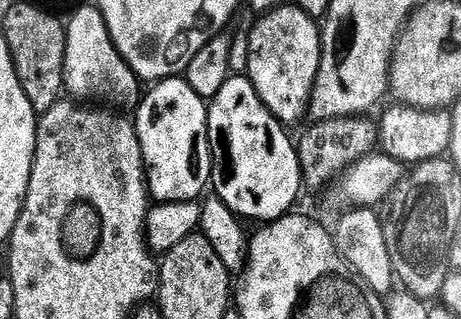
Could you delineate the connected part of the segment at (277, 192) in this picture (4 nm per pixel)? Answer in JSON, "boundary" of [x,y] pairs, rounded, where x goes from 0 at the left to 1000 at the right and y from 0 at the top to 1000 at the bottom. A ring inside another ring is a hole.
{"boundary":[[[503,232],[451,326],[451,442],[460,461],[458,586],[466,611],[531,693],[588,696],[636,661],[633,636],[651,602],[651,564],[655,577],[655,530],[644,455],[616,414],[623,414],[618,392],[573,329],[536,235]]]}

